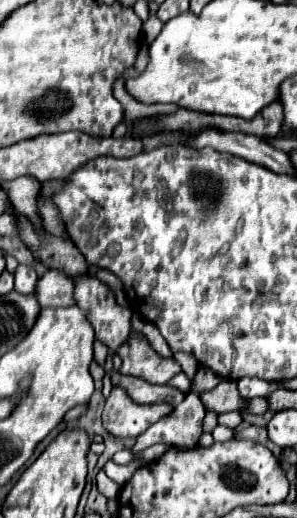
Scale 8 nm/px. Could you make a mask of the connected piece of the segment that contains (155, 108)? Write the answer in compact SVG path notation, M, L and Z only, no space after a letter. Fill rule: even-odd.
M119 77L113 84L113 95L124 108L124 120L131 123L137 119L153 116L156 114L171 114L180 107L176 104L142 104L134 100L125 88L125 79Z

